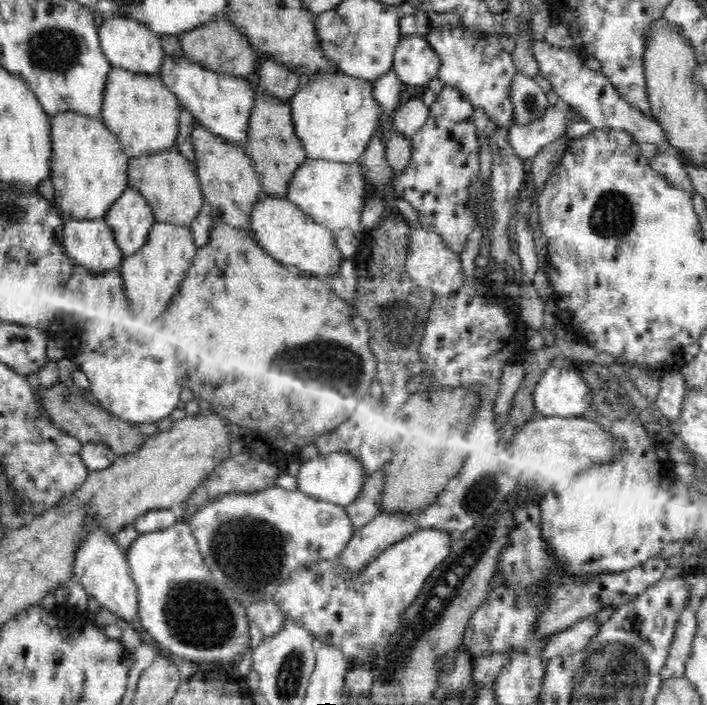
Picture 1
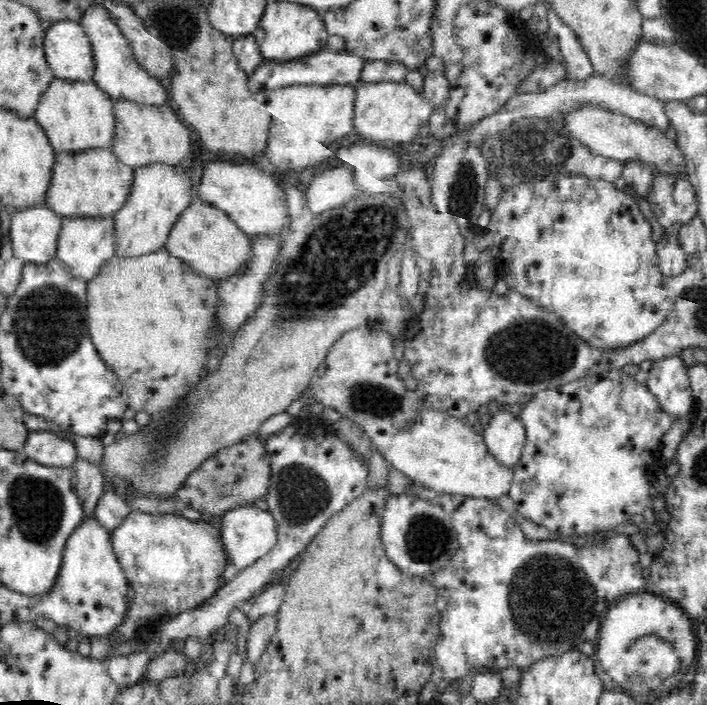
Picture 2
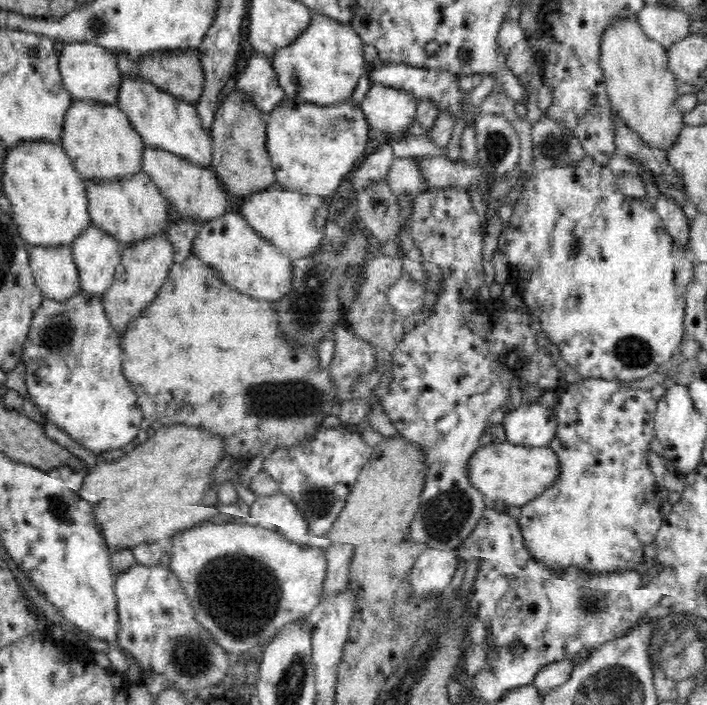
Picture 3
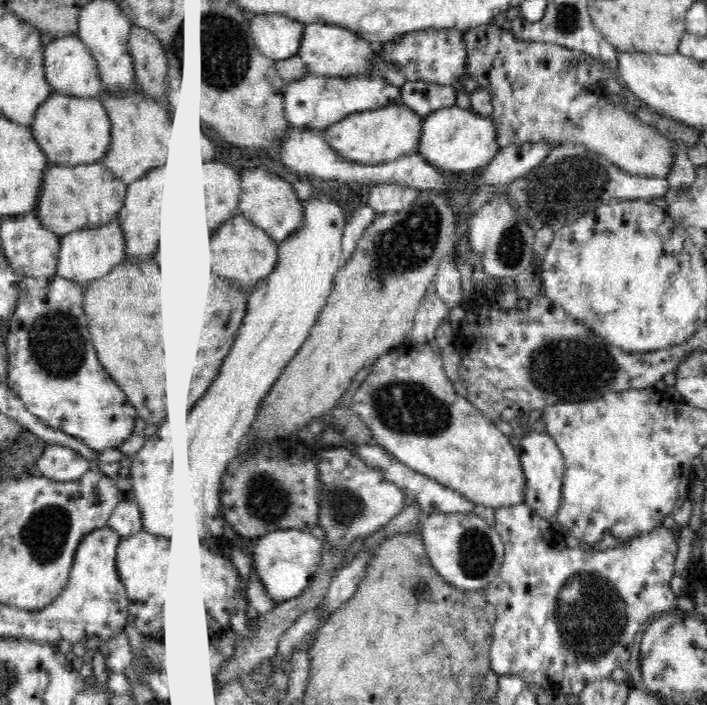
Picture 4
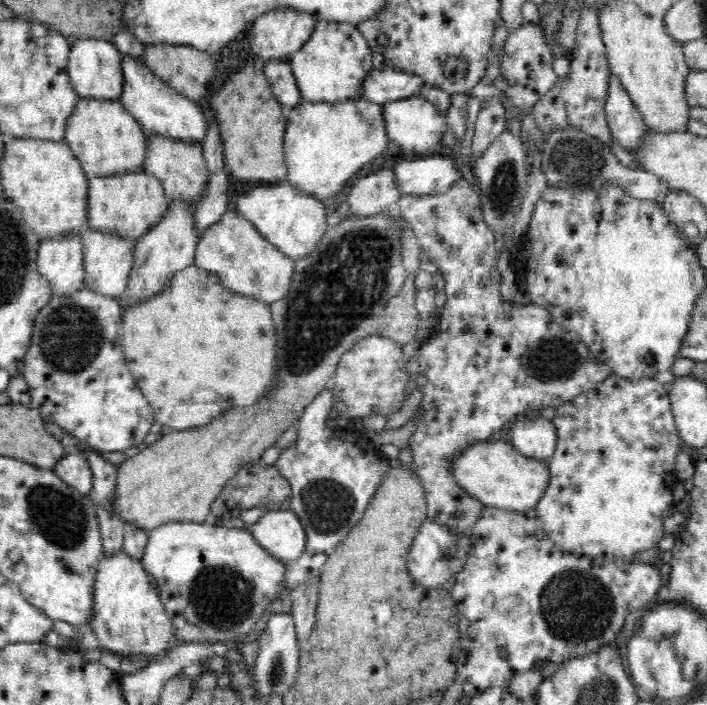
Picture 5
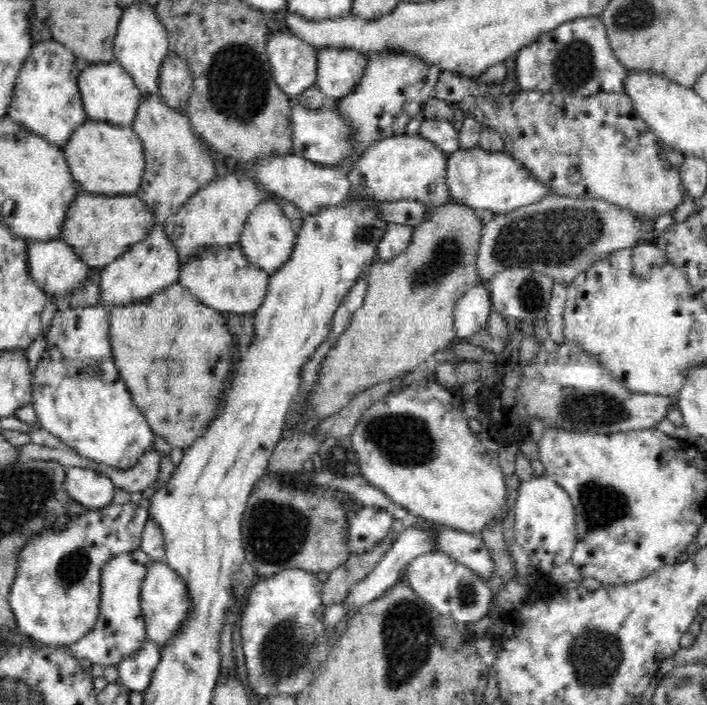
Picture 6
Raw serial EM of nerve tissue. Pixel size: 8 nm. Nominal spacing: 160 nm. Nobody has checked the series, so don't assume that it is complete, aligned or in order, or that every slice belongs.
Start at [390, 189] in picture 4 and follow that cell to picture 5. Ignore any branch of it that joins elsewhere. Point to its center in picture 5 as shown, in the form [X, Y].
[431, 175]

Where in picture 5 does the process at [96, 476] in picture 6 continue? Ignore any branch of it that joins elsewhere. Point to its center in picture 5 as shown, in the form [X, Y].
[74, 470]

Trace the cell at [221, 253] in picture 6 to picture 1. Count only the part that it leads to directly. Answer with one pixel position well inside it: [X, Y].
[278, 225]

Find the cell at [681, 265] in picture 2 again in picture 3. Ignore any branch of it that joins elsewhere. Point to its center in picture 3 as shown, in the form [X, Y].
[704, 245]

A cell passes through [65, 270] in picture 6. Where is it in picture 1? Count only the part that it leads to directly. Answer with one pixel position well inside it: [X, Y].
[90, 243]

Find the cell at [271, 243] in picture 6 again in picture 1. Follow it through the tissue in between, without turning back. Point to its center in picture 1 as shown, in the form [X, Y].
[332, 194]

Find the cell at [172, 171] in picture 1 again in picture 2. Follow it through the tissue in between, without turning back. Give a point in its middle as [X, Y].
[95, 184]

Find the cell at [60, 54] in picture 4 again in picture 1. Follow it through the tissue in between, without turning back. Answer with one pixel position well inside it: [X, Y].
[129, 45]

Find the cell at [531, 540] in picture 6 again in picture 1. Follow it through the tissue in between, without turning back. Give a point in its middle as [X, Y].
[561, 392]

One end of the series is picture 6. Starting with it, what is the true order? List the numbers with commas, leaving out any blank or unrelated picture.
6, 4, 2, 5, 3, 1

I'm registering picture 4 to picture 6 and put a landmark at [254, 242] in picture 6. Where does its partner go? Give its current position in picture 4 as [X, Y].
[251, 210]

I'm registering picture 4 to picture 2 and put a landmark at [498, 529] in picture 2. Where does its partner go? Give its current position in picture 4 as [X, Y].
[540, 541]

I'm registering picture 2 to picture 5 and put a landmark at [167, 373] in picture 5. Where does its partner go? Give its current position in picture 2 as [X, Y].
[144, 357]

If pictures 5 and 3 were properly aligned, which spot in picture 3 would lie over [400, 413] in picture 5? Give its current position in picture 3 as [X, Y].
[387, 410]

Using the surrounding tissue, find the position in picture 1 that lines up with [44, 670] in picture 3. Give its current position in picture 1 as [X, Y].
[48, 629]

